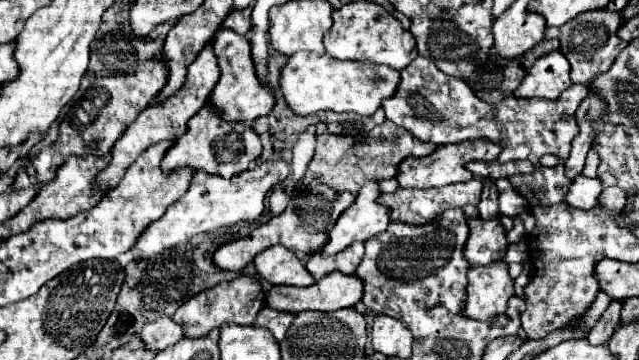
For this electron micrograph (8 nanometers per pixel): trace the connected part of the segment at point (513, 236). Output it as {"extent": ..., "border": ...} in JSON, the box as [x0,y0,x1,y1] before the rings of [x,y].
{"extent":[506,216,525,242],"border":[[[519,216],[512,217],[512,220],[517,220],[514,222],[514,227],[511,231],[507,232],[506,238],[509,242],[517,242],[525,236],[525,229],[523,221]]]}

